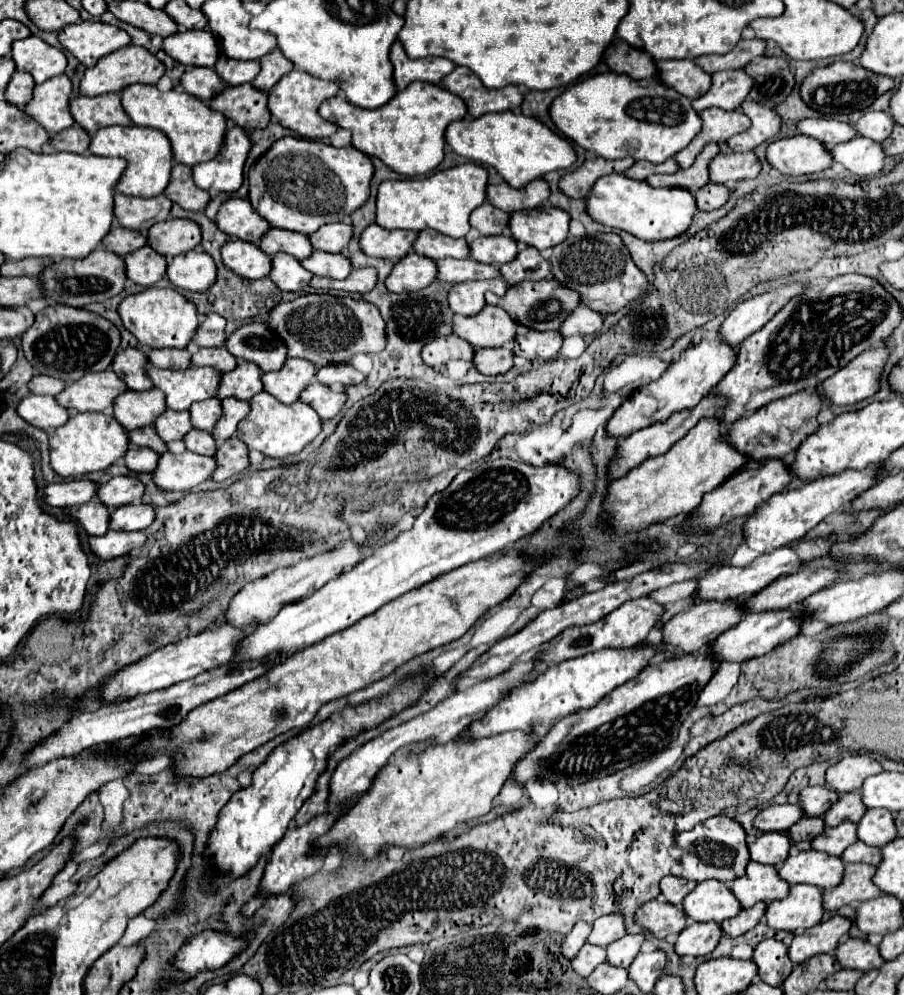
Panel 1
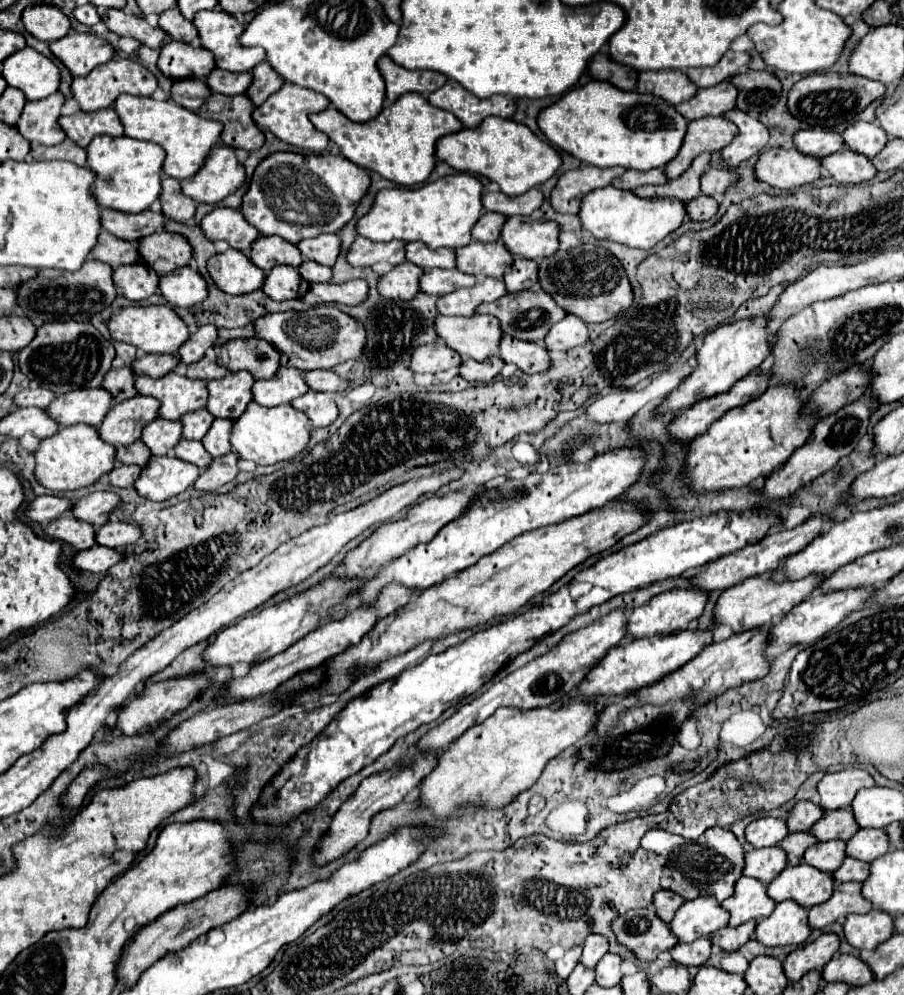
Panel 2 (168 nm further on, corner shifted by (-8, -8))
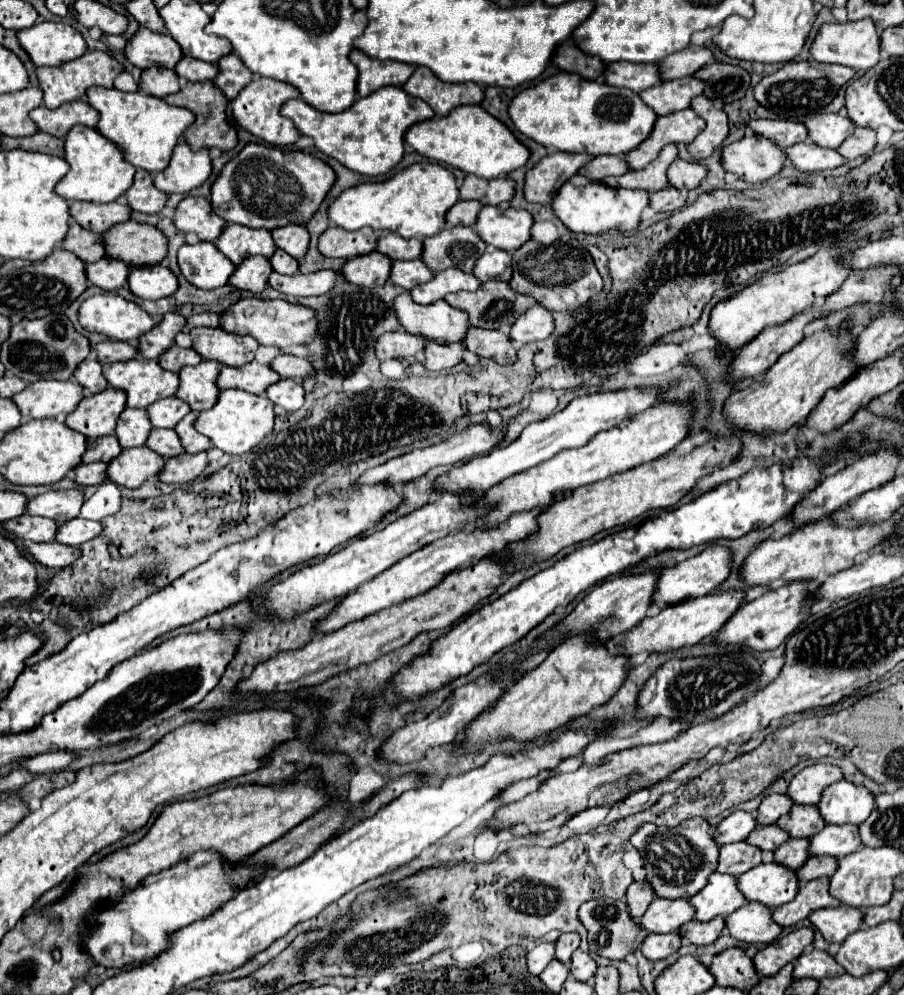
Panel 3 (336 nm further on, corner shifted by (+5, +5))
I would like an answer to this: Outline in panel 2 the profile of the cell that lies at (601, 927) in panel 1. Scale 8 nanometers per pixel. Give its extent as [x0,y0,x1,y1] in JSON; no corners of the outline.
[580,935,608,969]

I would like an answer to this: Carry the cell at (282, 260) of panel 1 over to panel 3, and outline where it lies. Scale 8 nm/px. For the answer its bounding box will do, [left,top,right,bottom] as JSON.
[229,256,273,294]

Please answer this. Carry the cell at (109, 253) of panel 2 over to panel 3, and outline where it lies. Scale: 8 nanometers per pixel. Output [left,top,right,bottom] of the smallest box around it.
[63,220,105,262]

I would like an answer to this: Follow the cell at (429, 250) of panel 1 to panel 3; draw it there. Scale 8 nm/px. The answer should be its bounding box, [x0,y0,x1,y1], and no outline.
[377,230,423,260]

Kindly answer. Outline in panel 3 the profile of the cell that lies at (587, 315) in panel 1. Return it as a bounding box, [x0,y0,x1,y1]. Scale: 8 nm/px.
[511,304,555,344]

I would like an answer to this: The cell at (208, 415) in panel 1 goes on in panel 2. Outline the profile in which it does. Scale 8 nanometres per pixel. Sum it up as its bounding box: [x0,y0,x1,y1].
[178,409,214,439]

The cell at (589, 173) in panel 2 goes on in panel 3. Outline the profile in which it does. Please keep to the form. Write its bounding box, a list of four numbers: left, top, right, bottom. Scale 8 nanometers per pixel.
[525,152,595,204]

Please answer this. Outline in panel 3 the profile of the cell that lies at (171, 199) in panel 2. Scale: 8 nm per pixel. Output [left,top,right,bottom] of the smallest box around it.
[125,170,167,214]

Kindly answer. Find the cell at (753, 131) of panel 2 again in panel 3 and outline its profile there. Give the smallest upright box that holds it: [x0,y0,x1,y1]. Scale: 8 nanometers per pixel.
[689,96,729,160]

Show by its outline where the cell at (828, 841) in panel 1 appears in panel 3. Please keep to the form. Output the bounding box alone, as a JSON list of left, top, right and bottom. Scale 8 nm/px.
[775,838,811,870]

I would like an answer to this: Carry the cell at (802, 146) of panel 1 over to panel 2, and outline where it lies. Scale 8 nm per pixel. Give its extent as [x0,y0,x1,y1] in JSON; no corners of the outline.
[754,149,820,189]

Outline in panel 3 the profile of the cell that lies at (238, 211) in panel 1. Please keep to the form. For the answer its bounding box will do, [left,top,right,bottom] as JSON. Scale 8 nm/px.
[175,196,225,242]

